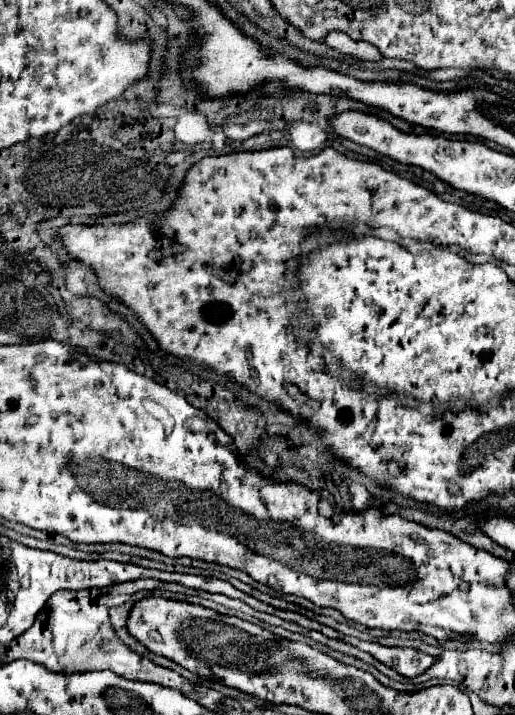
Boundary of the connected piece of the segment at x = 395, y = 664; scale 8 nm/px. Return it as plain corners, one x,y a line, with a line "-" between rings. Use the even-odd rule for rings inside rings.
348,638
348,644
372,654
376,660
380,660
382,664
386,664
388,668
396,670
406,678
416,678
424,674
434,662
432,656
414,648
386,648
376,642
362,642
356,638

